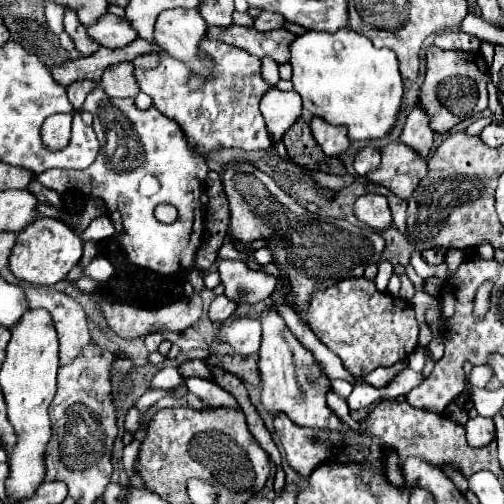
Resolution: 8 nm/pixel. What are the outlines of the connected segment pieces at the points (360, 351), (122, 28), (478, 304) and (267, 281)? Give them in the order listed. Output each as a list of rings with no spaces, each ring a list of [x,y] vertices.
[[[364,277],[362,279],[344,279],[328,289],[312,291],[312,299],[310,299],[310,305],[306,311],[306,323],[314,331],[314,335],[342,359],[344,367],[356,379],[366,377],[368,373],[372,373],[378,367],[396,365],[404,357],[412,355],[418,345],[418,321],[414,317],[412,307],[398,297],[390,297],[386,293],[376,291],[374,281],[368,281]]]
[[[108,13],[102,15],[96,23],[88,25],[86,33],[98,45],[108,47],[108,49],[120,49],[138,37],[138,33],[128,25],[128,21],[124,17],[116,17],[116,15],[108,15]]]
[[[484,283],[484,287],[480,287],[478,295],[476,295],[476,301],[474,301],[474,313],[478,317],[484,317],[486,311],[488,311],[488,295],[490,295],[492,287],[488,287],[488,283]]]
[[[218,259],[218,271],[220,283],[224,285],[224,293],[240,303],[254,305],[262,299],[268,299],[278,285],[276,277],[266,275],[264,271],[250,271],[242,261]]]

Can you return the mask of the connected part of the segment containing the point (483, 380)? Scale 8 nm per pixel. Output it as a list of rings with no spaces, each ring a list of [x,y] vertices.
[[[487,365],[474,366],[467,380],[473,386],[485,388],[493,375],[492,369]]]

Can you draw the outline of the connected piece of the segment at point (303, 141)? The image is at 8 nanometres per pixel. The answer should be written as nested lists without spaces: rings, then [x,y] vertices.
[[[302,115],[284,133],[282,143],[286,145],[290,159],[294,163],[300,163],[306,169],[314,169],[314,165],[318,165],[318,169],[324,173],[342,173],[344,171],[340,159],[328,157],[328,155],[324,155],[324,151],[320,151],[320,147],[316,147],[308,121]]]

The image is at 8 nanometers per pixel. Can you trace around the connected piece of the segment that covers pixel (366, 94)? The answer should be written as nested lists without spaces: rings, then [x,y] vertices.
[[[346,27],[336,33],[306,31],[290,45],[290,65],[304,109],[332,125],[346,125],[350,139],[380,139],[396,123],[404,87],[392,49],[376,49],[368,37]]]

